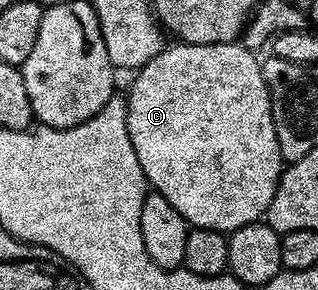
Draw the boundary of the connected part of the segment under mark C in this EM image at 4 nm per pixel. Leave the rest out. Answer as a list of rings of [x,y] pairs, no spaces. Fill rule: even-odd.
[[[239,43],[225,45],[172,44],[168,44],[148,65],[144,65],[134,74],[135,82],[131,85],[131,93],[126,94],[129,139],[133,139],[133,151],[137,151],[137,159],[145,171],[148,186],[154,192],[165,195],[165,199],[169,199],[169,203],[173,203],[173,207],[177,207],[177,211],[181,211],[188,226],[196,229],[212,229],[218,233],[230,235],[237,227],[245,227],[249,223],[260,220],[266,214],[269,203],[277,191],[279,176],[283,174],[285,168],[285,162],[277,143],[277,131],[273,127],[271,100],[269,91],[265,87],[261,61],[252,50],[244,49]]]

